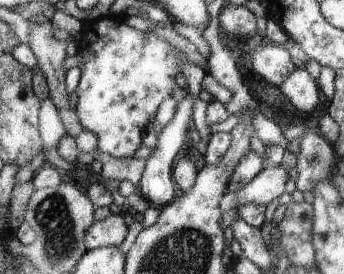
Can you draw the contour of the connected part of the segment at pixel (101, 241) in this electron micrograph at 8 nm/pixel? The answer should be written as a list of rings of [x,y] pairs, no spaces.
[[[111,214],[104,221],[95,221],[85,233],[84,245],[87,251],[99,248],[119,245],[126,239],[128,233],[128,215]]]

